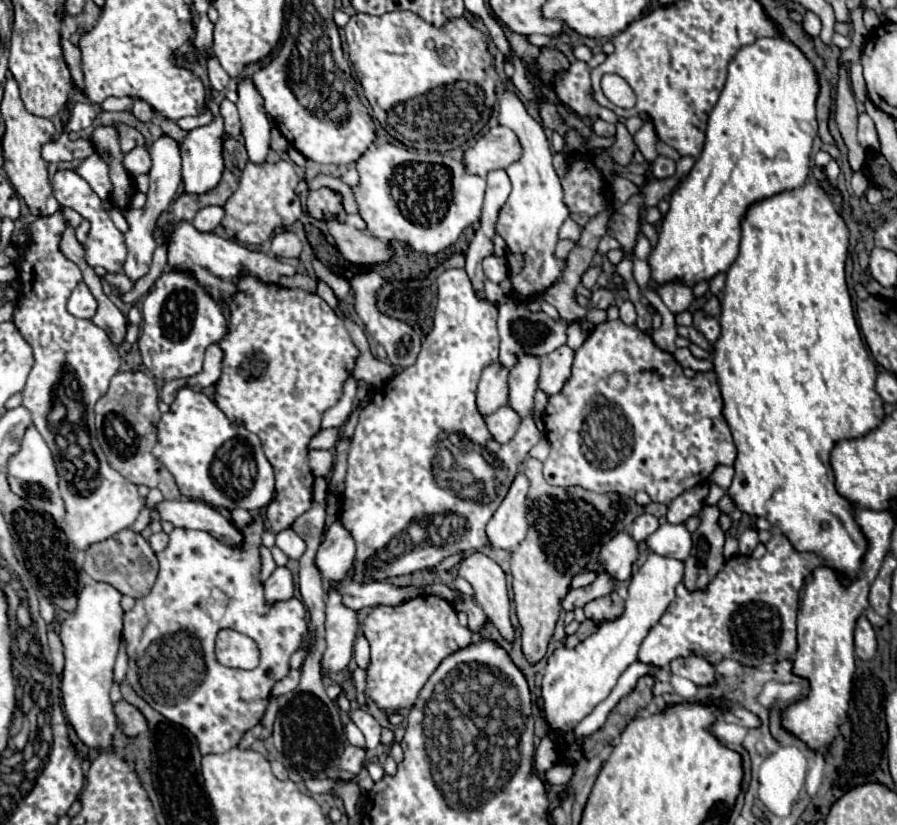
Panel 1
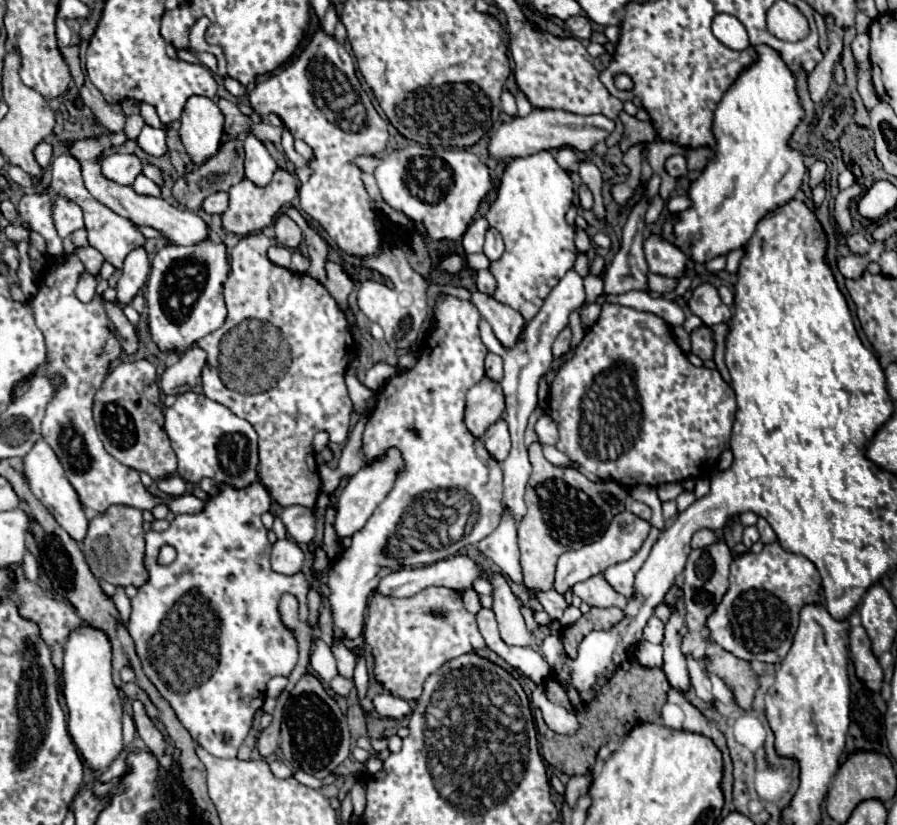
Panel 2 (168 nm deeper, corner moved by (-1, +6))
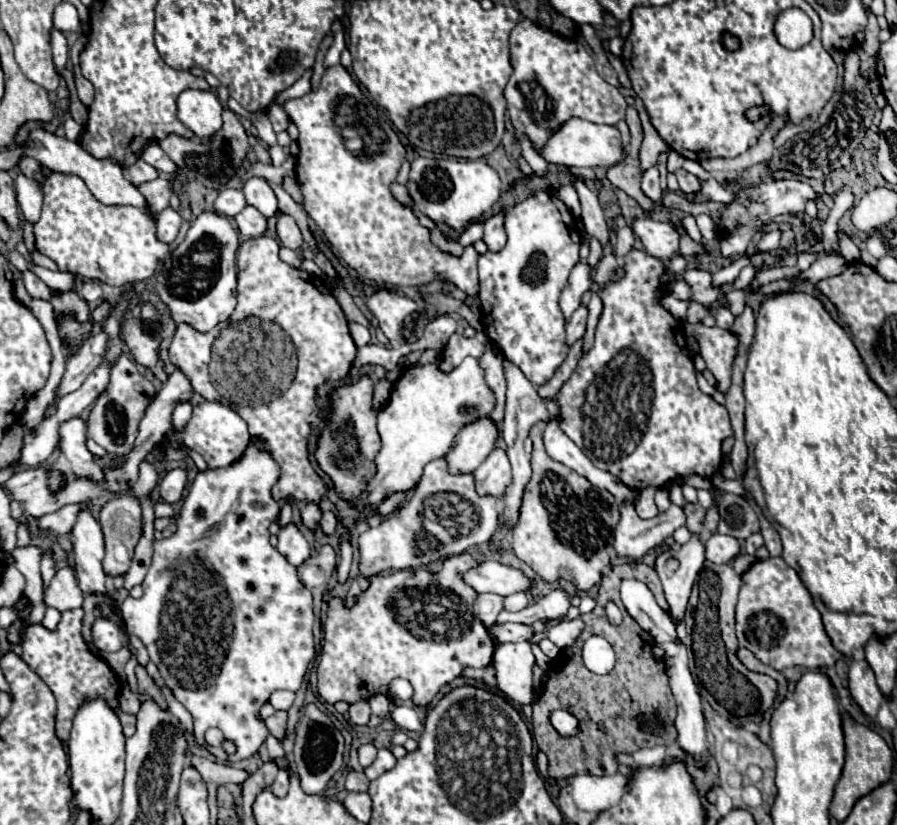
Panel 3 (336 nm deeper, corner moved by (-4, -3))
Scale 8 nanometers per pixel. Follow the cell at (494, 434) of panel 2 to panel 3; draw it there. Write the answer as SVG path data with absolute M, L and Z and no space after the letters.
M496 447L486 461L474 471L476 489L480 495L494 495L502 497L504 489L510 485L510 461L504 449Z

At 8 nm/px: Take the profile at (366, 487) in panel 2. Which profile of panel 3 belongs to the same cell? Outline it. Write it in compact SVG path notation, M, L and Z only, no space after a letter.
M466 357L462 361L460 367L456 367L450 373L444 373L438 369L438 365L424 365L424 367L404 367L400 379L394 383L394 389L390 393L390 399L386 403L384 409L378 411L378 433L380 433L380 451L376 453L376 475L374 479L366 485L366 503L364 509L358 511L358 519L354 521L356 525L360 525L364 519L374 517L376 509L394 493L398 491L412 491L416 487L416 483L422 477L422 469L428 461L442 457L448 453L454 435L458 433L460 427L464 427L466 423L476 421L478 417L490 415L490 411L494 409L494 395L492 391L486 387L484 383L484 375L482 375L482 367L478 359Z

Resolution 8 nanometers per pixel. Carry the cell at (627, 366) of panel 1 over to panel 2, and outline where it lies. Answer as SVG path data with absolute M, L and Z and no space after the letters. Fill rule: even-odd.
M607 302L601 306L597 322L577 346L573 358L553 378L547 410L559 424L557 448L577 464L581 474L595 482L613 478L627 488L637 484L657 488L667 482L683 482L711 474L721 452L729 448L737 404L731 386L723 382L717 370L697 368L687 360L673 338L671 326L663 318ZM581 402L585 402L585 422L581 420Z

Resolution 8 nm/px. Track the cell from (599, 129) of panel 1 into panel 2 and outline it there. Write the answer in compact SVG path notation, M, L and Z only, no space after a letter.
M533 110L527 118L511 118L509 122L501 124L499 130L491 136L489 154L491 158L517 158L517 156L531 156L541 150L559 150L559 148L573 148L579 152L589 152L595 144L603 142L615 128L615 122L607 116L579 116L565 110Z

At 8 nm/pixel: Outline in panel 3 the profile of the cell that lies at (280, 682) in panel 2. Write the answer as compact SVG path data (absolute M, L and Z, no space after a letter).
M274 691L270 697L270 703L274 709L282 709L286 711L294 701L294 693L292 691Z

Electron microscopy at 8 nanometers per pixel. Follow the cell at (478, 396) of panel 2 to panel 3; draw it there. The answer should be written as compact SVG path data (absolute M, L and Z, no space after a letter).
M490 417L476 419L474 423L468 423L466 427L462 427L462 431L458 431L458 435L454 437L454 443L450 447L450 455L446 455L450 473L470 473L470 471L474 471L486 459L486 455L494 449L496 439L498 439L498 425Z

